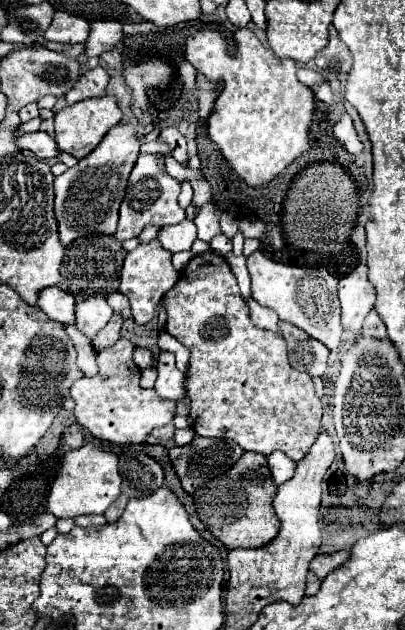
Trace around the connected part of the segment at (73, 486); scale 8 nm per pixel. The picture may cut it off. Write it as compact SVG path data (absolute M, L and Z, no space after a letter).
M85 444L81 448L69 450L59 458L55 468L55 480L49 486L47 510L57 518L75 518L79 514L103 514L107 506L121 492L121 476L117 472L117 456Z

